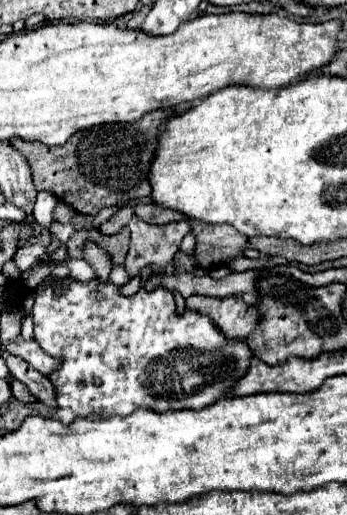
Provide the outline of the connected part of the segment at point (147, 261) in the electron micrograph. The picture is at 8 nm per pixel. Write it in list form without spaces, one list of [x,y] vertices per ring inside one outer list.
[[[132,216],[128,226],[132,236],[124,266],[130,272],[130,278],[136,276],[144,266],[160,270],[164,264],[168,264],[178,252],[182,238],[190,232],[190,226],[186,222],[158,226],[142,222],[138,216]]]

